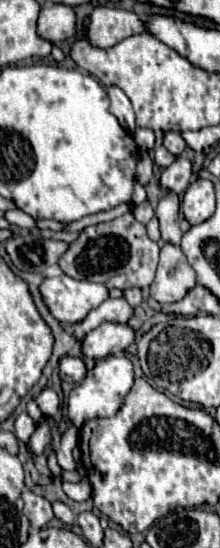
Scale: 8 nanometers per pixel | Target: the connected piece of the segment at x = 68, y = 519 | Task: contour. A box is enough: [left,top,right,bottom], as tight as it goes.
[52,501,76,525]

